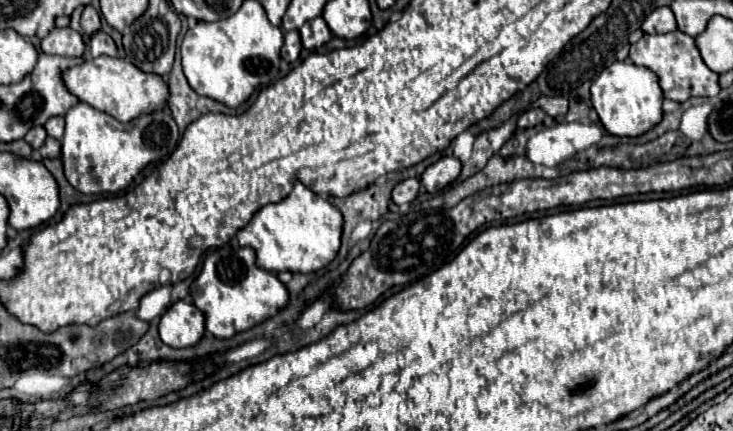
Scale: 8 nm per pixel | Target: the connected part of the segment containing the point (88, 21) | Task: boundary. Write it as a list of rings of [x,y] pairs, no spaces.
[[[86,5],[84,11],[82,11],[82,19],[80,19],[80,25],[82,25],[82,31],[86,37],[92,37],[96,31],[100,31],[102,23],[100,23],[100,13],[92,7],[92,5]]]

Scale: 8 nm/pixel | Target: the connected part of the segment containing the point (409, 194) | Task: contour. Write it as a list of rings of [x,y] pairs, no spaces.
[[[404,179],[402,183],[396,185],[394,193],[392,193],[392,201],[396,205],[404,205],[404,203],[410,203],[416,199],[420,191],[420,181],[418,179]]]

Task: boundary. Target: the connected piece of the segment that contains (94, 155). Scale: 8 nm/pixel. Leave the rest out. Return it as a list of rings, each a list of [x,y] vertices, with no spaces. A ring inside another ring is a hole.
[[[78,103],[70,113],[66,113],[66,133],[62,139],[66,177],[70,181],[74,179],[72,185],[80,193],[124,191],[146,165],[168,159],[178,145],[178,137],[178,125],[168,109],[142,115],[130,123],[120,123],[88,103]]]

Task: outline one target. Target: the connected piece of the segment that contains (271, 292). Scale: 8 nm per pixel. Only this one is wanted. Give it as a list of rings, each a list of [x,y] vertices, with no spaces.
[[[224,245],[208,251],[194,285],[194,303],[206,317],[206,329],[218,339],[230,339],[236,333],[260,325],[274,317],[290,301],[286,285],[276,273],[264,271],[256,265],[256,253],[250,247]]]

